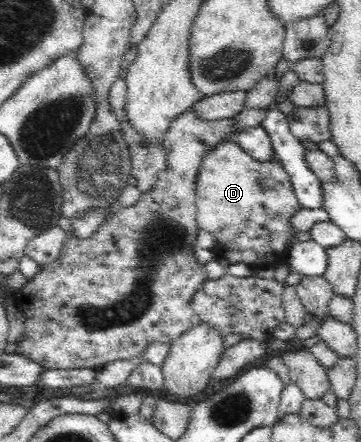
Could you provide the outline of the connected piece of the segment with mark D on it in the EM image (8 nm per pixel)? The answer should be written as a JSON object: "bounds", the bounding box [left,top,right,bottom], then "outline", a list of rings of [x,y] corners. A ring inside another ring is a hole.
{"bounds":[194,141,302,268],"outline":[[[222,141],[214,149],[206,151],[198,169],[197,181],[194,181],[194,195],[196,224],[199,229],[207,231],[216,239],[216,249],[220,249],[220,255],[224,255],[223,258],[230,264],[247,263],[253,268],[275,268],[284,263],[278,261],[278,257],[286,251],[288,239],[296,235],[294,228],[290,226],[290,217],[302,207],[290,185],[288,173],[286,169],[282,169],[278,157],[274,155],[274,160],[270,161],[254,160],[254,157],[247,154],[237,142]]]}

